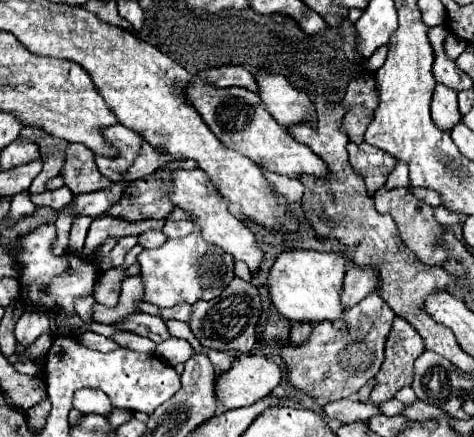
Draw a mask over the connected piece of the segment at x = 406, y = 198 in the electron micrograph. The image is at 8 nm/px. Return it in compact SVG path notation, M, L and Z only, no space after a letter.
M380 187L374 193L374 203L376 203L376 209L380 213L390 213L394 217L404 245L408 249L412 249L422 263L442 265L444 261L448 261L448 249L442 245L442 237L446 233L446 227L440 225L434 219L434 207L432 205L428 205L422 199L414 197L410 193L410 189L404 189L404 187L396 187L396 189L390 189L390 191L386 187Z

